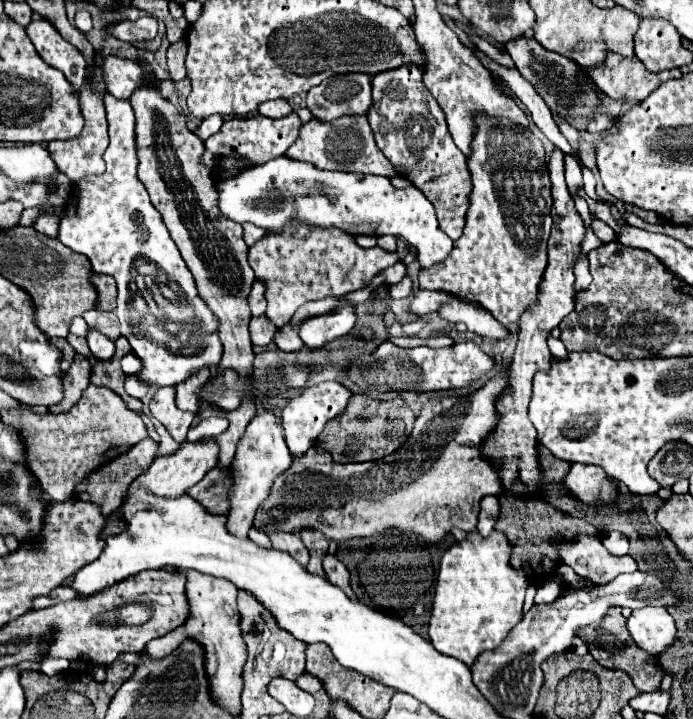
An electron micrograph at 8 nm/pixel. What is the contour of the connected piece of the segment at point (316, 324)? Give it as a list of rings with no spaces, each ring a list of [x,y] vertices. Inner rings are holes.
[[[341,306],[335,312],[329,312],[325,316],[315,316],[307,318],[301,322],[299,328],[299,338],[303,344],[309,346],[323,346],[337,336],[345,336],[347,332],[353,330],[357,320],[357,312],[353,306]]]

